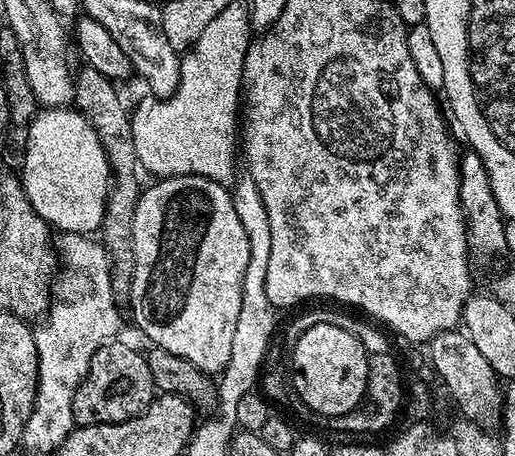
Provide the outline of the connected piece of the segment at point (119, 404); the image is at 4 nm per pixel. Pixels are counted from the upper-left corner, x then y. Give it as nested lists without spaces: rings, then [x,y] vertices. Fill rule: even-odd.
[[[111,341],[96,349],[92,365],[88,365],[88,373],[76,389],[76,397],[72,401],[77,426],[128,421],[136,417],[156,397],[152,369],[148,369],[145,354],[122,342]]]

